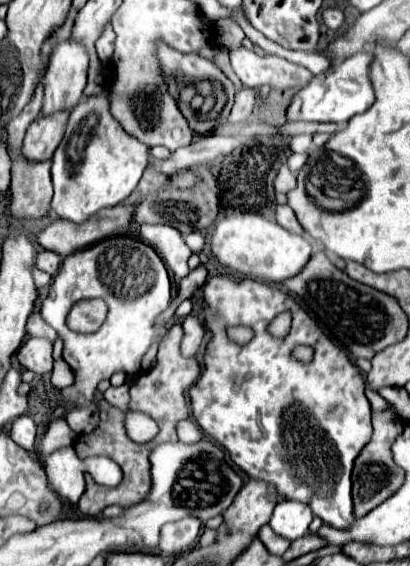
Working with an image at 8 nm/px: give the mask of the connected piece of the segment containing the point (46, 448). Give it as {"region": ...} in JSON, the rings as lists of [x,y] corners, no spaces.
{"region":[[[56,419],[50,423],[46,435],[42,437],[40,441],[40,455],[46,457],[50,455],[52,451],[60,449],[60,447],[66,447],[66,445],[72,445],[76,441],[76,435],[74,431],[68,427],[68,423],[64,419]]]}

